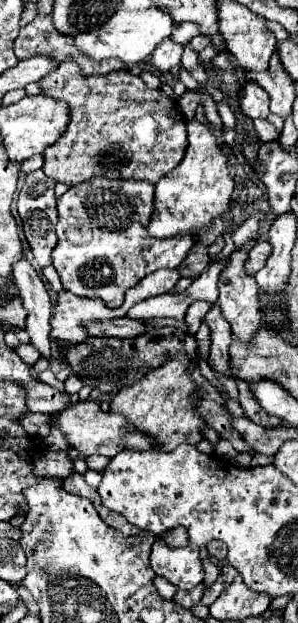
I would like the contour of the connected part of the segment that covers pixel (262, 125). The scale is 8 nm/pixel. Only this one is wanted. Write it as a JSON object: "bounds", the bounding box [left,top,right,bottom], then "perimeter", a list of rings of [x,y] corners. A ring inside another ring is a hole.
{"bounds":[253,120,279,142],"perimeter":[[[255,120],[253,122],[253,128],[255,128],[255,134],[259,136],[261,142],[271,142],[271,140],[277,140],[279,138],[279,132],[267,120]]]}

